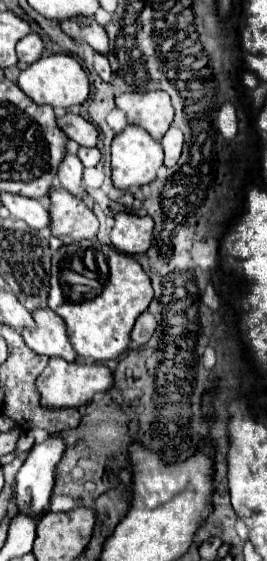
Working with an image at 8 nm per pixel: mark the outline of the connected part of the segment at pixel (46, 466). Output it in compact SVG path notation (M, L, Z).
M48 436L44 442L36 442L16 476L18 510L28 514L24 504L32 504L32 512L40 512L50 502L56 482L56 466L64 456L64 440L60 436Z

